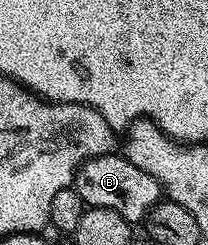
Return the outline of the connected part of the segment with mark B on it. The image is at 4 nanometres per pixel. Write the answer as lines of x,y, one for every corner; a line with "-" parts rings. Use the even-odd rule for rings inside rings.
115,151
103,153
85,162
75,173
73,188
77,191
77,195
81,195
84,206
93,209
105,207
109,211
117,211
121,219
132,223
146,222
151,208
161,200
157,179
141,171
141,167
137,167
127,156

